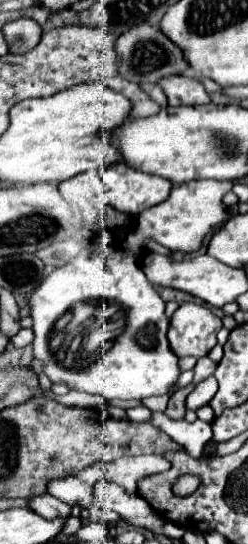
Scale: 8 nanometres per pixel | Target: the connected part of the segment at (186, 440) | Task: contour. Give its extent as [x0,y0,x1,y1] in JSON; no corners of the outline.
[147,412,211,458]

